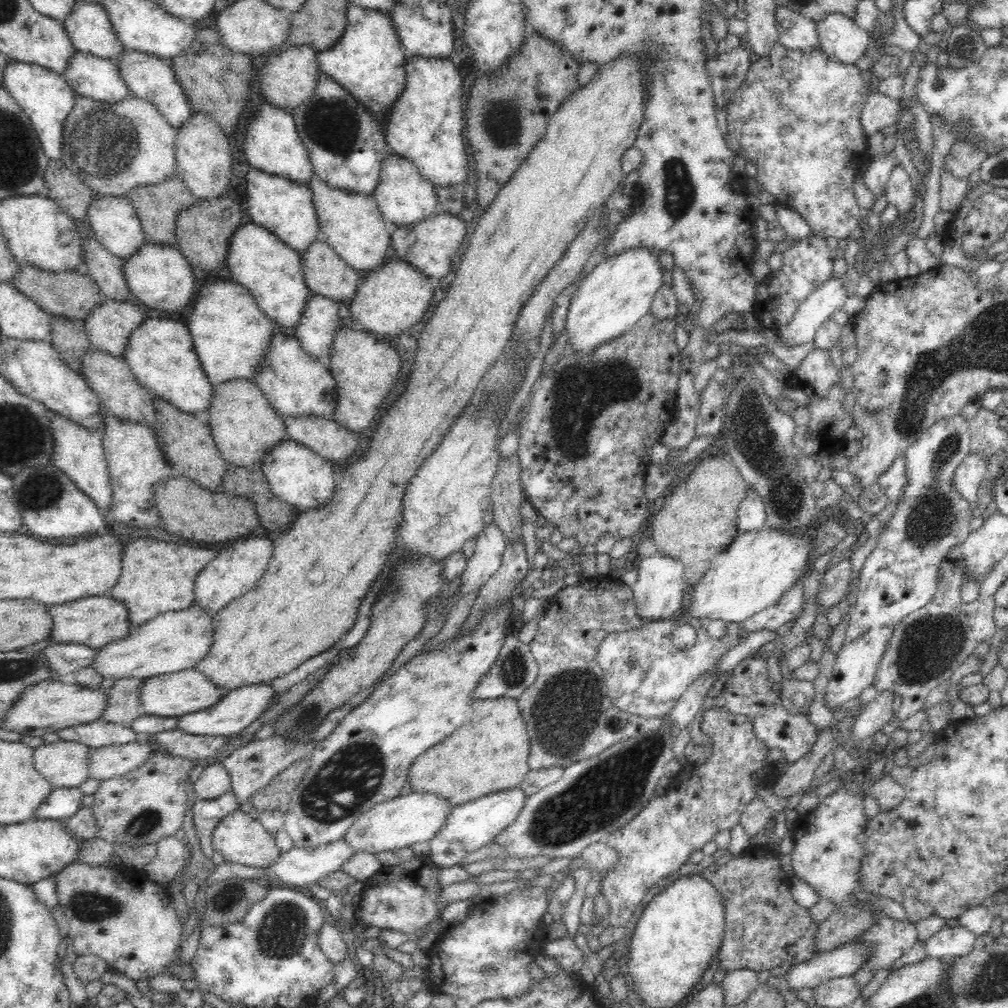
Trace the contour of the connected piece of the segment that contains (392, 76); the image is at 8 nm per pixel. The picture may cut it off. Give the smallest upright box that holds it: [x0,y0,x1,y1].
[317,3,406,129]

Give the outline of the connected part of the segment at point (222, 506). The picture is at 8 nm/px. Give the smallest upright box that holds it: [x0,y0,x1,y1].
[154,477,262,544]

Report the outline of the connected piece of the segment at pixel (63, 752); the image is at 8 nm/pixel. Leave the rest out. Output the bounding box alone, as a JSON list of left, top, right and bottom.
[32,741,88,787]

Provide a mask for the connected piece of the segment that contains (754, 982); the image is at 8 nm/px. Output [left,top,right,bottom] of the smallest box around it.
[720,968,758,1006]

